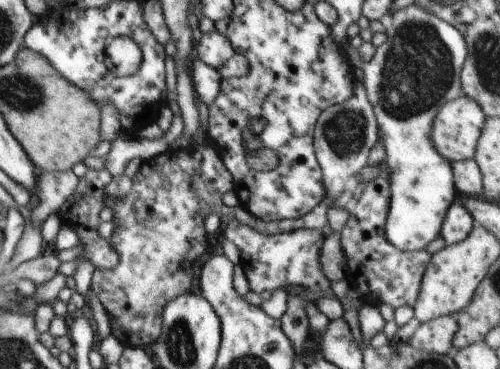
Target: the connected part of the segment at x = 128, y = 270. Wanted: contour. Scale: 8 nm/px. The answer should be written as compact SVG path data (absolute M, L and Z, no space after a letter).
M176 145L173 148L142 161L135 173L130 193L126 199L110 198L105 195L106 215L115 221L116 229L112 234L110 243L118 252L119 262L115 268L109 271L97 269L93 273L90 289L96 294L104 309L108 313L111 323L111 334L118 339L124 348L150 347L161 334L163 309L165 305L178 296L190 292L192 281L176 281L180 275L176 275L176 269L182 269L182 265L176 265L176 259L190 261L191 264L202 255L208 247L208 238L204 228L204 219L210 213L216 212L225 219L236 218L240 223L249 225L266 235L274 235L280 232L293 232L304 229L324 229L328 224L326 211L334 205L334 198L326 196L314 209L298 219L265 222L252 216L241 205L231 208L222 202L222 196L232 189L233 177L214 147L204 145L193 147Z

